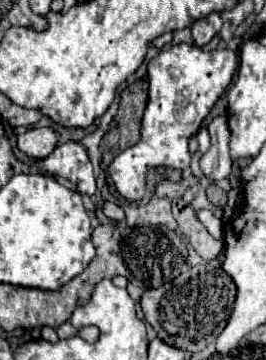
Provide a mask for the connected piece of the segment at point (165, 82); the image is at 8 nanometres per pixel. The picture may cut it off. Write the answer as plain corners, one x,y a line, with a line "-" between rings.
179,43
161,51
147,65
149,101
143,115
141,139
137,145
125,149
113,159
109,167
110,177
117,191
129,199
139,201
145,194
145,175
153,167
187,169
191,155
187,141
199,131
201,121
209,115
215,101
229,87
237,69
237,53
231,49
203,51
201,47

